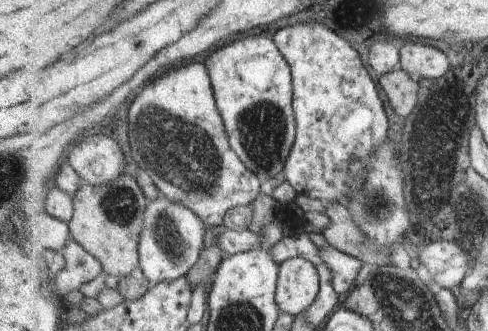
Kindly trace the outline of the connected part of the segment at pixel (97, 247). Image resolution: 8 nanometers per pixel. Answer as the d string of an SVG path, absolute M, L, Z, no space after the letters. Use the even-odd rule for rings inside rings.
M121 175L121 179L107 185L84 183L73 197L74 215L68 224L71 238L101 261L104 275L119 280L133 275L140 268L139 245L149 203L136 179Z

